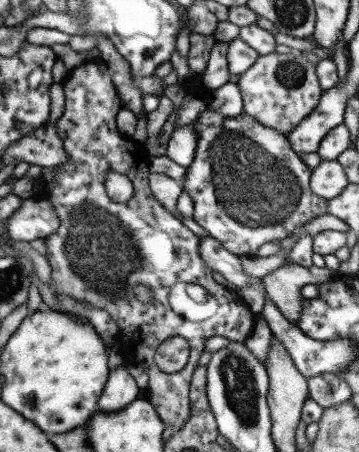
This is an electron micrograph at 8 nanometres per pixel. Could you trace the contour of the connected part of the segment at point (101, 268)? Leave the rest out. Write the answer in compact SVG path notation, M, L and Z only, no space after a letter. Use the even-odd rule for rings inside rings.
M98 55L88 62L71 69L63 80L62 89L65 100L63 114L55 122L57 135L61 140L67 161L52 167L55 169L55 183L46 193L59 218L59 227L55 233L45 238L45 258L49 264L51 291L57 295L67 295L69 299L88 303L109 314L111 320L119 328L118 336L122 342L124 353L128 353L134 363L142 368L147 376L147 387L144 395L153 406L163 427L173 425L173 431L185 424L189 416L190 378L197 367L197 359L204 352L204 344L210 337L221 336L231 342L243 343L254 330L256 315L248 309L233 291L229 291L211 278L211 269L199 257L199 238L195 236L173 213L169 213L159 201L153 197L148 185L148 155L143 151L142 143L135 143L123 137L115 125L115 115L122 109L119 97L111 81L105 61ZM115 171L131 180L133 193L127 201L115 203L111 201L106 190L106 175ZM182 281L200 285L210 297L216 300L216 314L199 322L187 321L175 315L167 301L170 287ZM143 285L151 289L148 303L137 300L133 287ZM169 337L183 337L188 342L189 356L186 365L176 373L162 373L155 365L152 355L159 343Z

